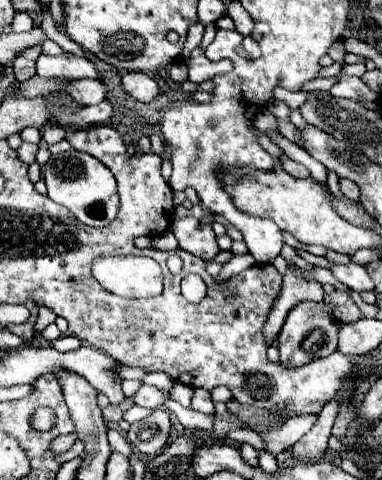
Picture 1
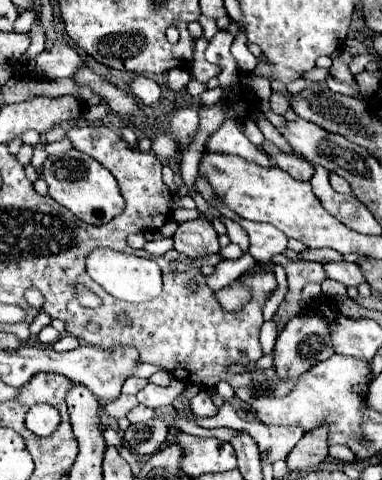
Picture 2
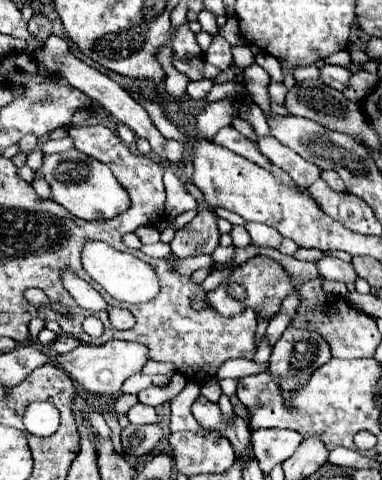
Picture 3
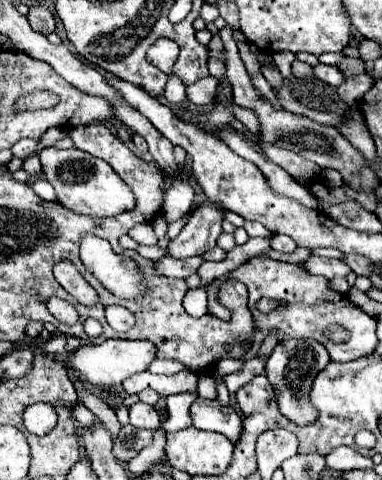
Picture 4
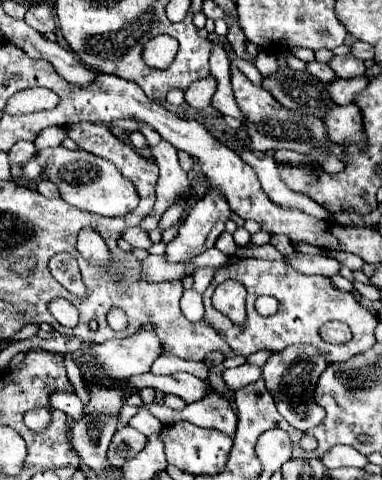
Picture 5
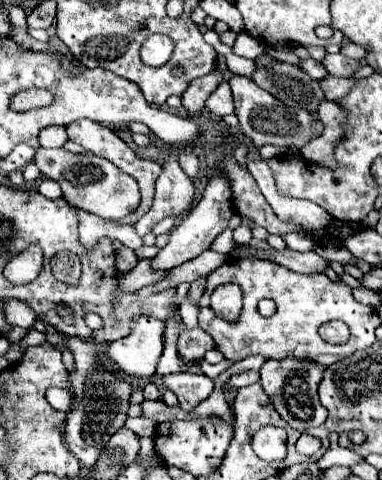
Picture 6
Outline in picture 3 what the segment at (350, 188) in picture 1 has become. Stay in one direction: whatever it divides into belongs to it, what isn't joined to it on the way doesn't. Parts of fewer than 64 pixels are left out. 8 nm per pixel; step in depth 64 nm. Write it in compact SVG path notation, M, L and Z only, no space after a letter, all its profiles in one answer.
M324 170L324 172L322 172L322 180L324 180L334 192L344 192L344 190L346 190L342 178L340 178L338 172L334 172L334 170Z

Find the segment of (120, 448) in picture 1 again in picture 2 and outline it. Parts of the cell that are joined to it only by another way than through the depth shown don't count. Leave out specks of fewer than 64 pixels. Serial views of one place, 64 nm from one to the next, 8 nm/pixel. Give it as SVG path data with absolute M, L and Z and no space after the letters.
M102 424L102 434L104 434L104 440L106 440L106 444L110 444L110 446L116 446L116 448L120 448L122 446L122 436L120 436L120 432L116 432L114 428L110 428L110 426L104 426Z

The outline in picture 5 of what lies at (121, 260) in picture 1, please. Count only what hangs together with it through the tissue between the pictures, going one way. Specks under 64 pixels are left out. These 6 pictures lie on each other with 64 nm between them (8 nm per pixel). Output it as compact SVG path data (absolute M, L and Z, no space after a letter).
M82 228L78 234L78 252L94 264L108 264L110 252L102 240L102 236L92 228Z

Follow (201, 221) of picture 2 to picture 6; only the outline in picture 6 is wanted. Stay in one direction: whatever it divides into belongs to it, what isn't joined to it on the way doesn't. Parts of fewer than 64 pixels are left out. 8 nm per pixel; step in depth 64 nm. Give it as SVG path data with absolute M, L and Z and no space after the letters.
M212 172L210 180L206 184L206 190L202 194L202 200L178 222L178 226L172 228L168 244L152 258L152 270L170 270L170 268L184 264L186 260L196 258L212 244L212 240L222 230L226 230L230 218L232 218L232 192L228 192L228 180L224 180L224 176L216 176Z

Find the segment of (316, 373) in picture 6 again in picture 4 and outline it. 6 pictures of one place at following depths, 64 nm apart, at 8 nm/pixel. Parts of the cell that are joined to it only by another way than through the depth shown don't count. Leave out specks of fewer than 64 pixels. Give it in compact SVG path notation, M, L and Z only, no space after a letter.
M284 340L274 348L272 356L266 360L266 376L276 392L278 408L288 420L294 420L294 424L308 426L316 422L316 418L320 416L316 408L310 404L310 388L312 380L328 362L330 362L328 352L316 340Z

